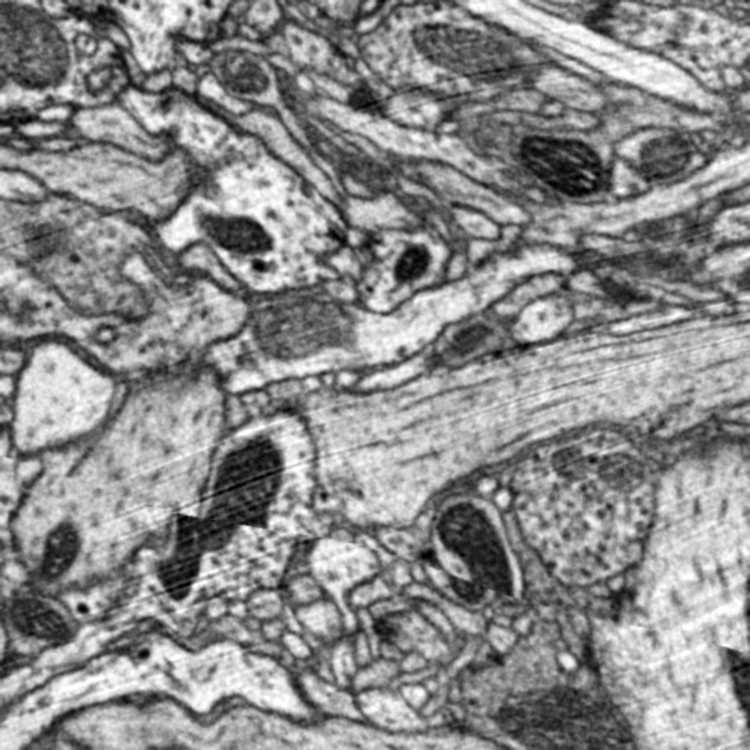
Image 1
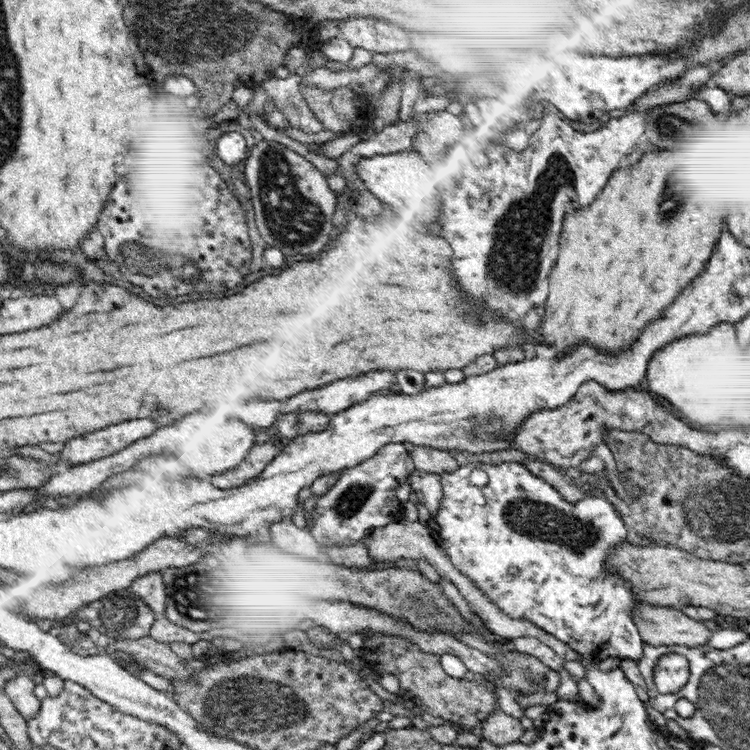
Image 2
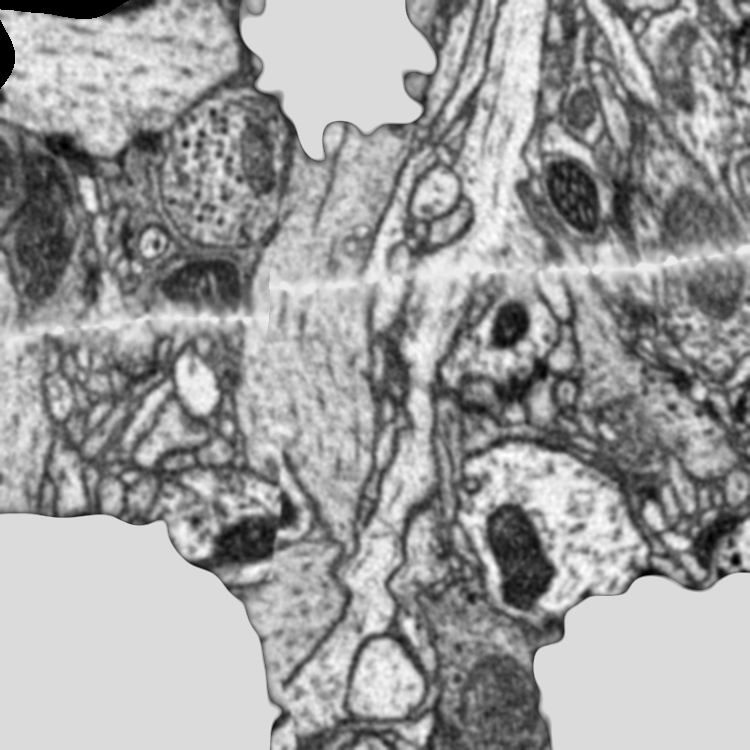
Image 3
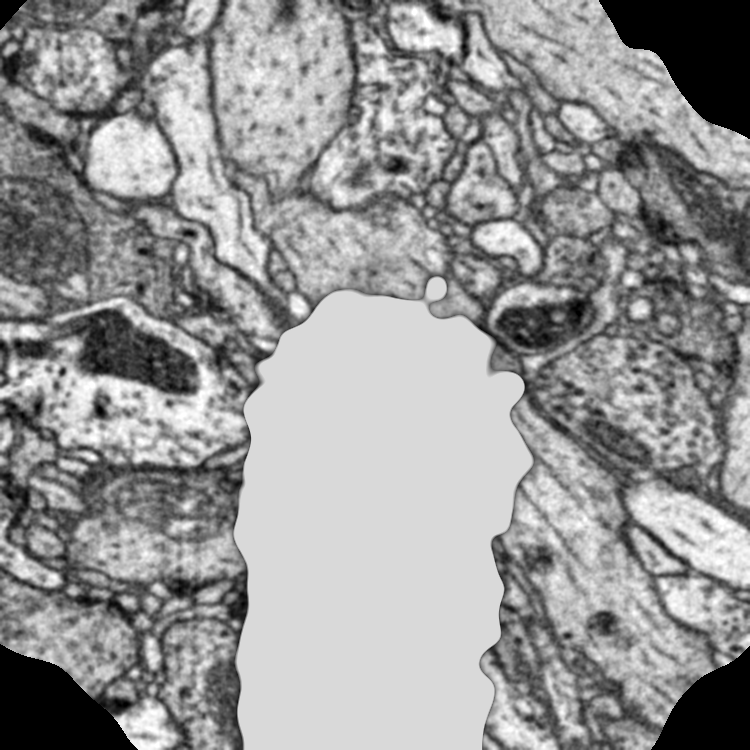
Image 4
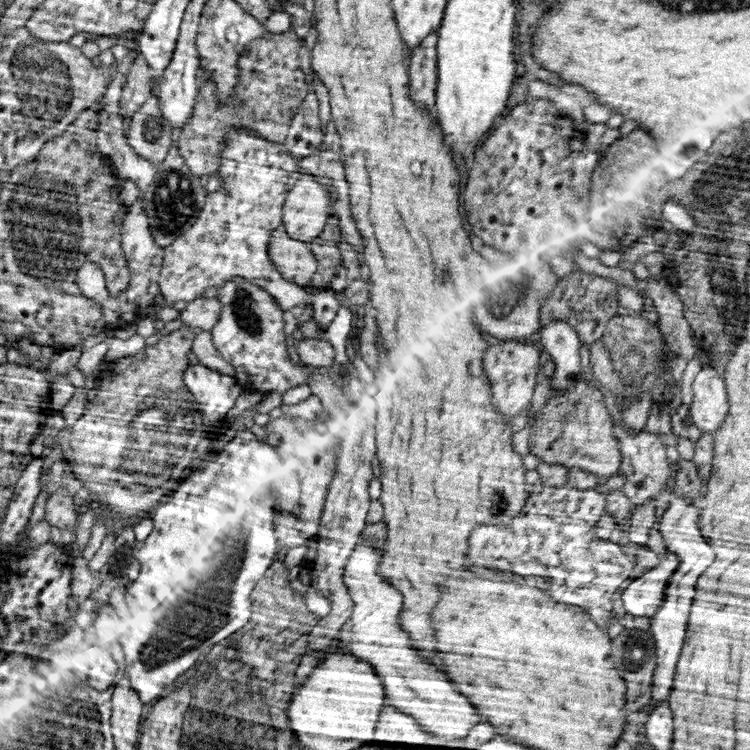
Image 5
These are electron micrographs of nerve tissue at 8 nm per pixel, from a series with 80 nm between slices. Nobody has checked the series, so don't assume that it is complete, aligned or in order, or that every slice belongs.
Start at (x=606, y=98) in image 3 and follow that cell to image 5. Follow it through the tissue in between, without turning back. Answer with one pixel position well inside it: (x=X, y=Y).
(x=138, y=88)

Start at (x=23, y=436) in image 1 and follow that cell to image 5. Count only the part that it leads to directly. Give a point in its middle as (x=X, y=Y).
(x=333, y=713)

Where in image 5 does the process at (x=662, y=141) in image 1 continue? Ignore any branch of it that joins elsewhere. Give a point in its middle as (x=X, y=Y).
(x=150, y=136)

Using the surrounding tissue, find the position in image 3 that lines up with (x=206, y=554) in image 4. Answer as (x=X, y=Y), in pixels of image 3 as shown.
(x=639, y=386)

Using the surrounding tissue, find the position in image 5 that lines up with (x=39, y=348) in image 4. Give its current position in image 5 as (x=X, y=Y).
(x=158, y=648)

